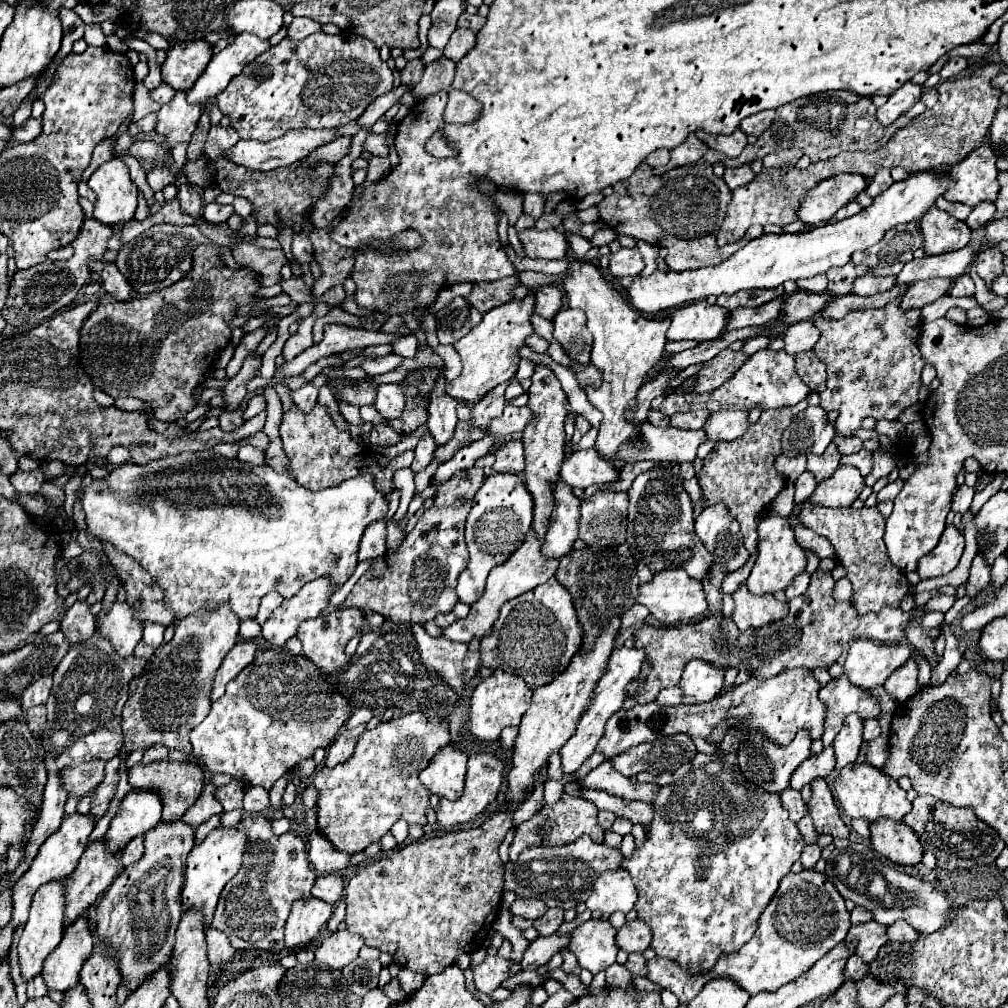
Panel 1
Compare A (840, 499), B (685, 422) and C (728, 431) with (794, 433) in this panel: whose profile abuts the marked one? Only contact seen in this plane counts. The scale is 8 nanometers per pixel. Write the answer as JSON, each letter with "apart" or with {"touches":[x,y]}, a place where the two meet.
{"A":"apart","B":"apart","C":"apart"}

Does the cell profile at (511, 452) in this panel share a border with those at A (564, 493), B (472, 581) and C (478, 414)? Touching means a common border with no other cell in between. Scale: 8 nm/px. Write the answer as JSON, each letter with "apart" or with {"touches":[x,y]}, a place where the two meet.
{"A":"apart","B":{"touches":[508,472]},"C":"apart"}

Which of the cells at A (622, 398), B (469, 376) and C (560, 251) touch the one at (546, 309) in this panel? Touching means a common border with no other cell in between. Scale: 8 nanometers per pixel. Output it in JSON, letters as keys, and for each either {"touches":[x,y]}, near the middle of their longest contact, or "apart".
{"A":{"touches":[564,296]},"B":{"touches":[534,300]},"C":"apart"}

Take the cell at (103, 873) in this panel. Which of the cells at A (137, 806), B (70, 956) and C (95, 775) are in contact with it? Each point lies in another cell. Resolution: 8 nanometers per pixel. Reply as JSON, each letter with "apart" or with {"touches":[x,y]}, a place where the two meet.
{"A":{"touches":[107,848]},"B":{"touches":[76,919]},"C":"apart"}

